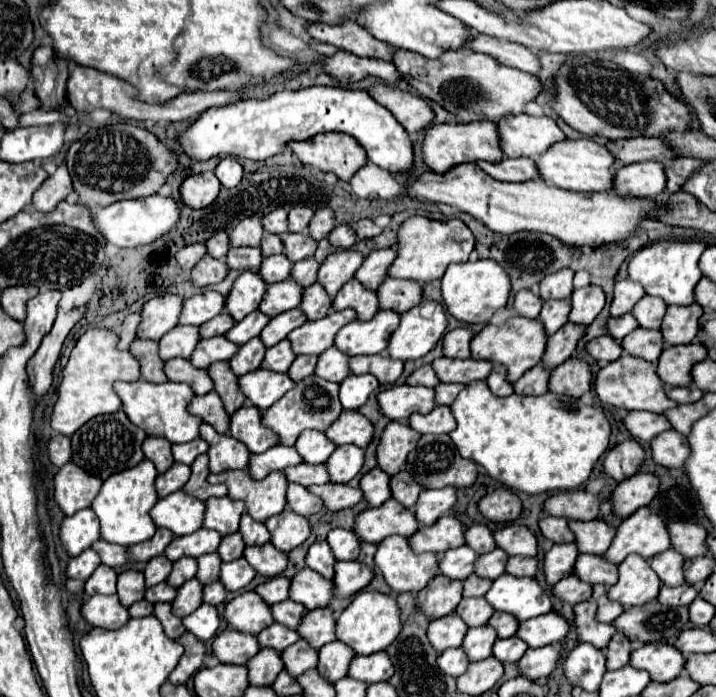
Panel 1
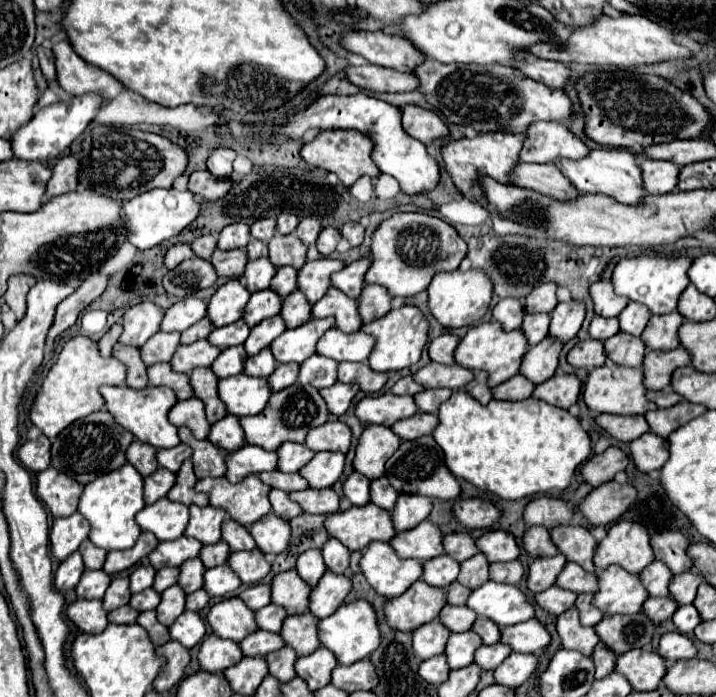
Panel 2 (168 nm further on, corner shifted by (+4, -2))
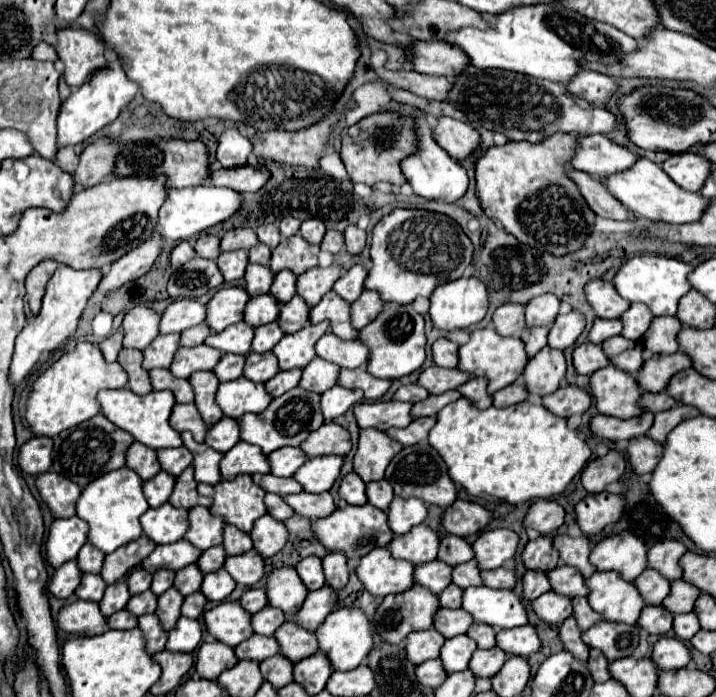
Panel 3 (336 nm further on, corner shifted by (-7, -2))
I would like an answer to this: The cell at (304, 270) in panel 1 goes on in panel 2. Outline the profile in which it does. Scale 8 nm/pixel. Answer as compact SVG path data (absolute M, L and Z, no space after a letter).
M279 267L269 287L281 297L293 293L295 287L297 287L297 269L293 269L293 267Z

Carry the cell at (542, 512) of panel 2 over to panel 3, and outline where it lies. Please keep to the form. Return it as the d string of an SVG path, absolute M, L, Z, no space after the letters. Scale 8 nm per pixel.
M534 501L524 517L524 527L534 529L540 535L552 535L564 525L564 515L564 507L560 507L556 501Z

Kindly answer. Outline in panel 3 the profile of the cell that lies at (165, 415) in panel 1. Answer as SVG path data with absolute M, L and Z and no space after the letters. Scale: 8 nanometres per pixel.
M128 387L122 389L106 389L98 393L98 401L102 405L102 413L120 429L132 433L136 441L152 447L152 449L164 449L164 447L180 447L182 439L176 429L170 427L170 413L176 405L174 393L168 391L150 391L148 395L136 395Z

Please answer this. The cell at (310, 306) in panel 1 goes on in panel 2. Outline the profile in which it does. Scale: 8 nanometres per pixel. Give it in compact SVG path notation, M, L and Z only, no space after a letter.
M293 291L291 295L283 297L281 317L283 317L287 329L299 327L311 319L311 305L305 301L305 295L301 291Z

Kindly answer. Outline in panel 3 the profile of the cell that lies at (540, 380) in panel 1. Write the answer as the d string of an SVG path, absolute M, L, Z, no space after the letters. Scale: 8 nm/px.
M516 381L504 389L500 389L498 393L494 393L494 407L508 407L508 405L516 405L522 403L524 399L528 399L528 389L522 381Z

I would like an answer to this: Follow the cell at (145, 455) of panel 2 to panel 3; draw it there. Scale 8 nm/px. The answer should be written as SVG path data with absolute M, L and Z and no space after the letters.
M134 441L132 449L128 449L128 467L134 469L144 481L152 479L154 475L158 475L162 471L156 451L138 441Z

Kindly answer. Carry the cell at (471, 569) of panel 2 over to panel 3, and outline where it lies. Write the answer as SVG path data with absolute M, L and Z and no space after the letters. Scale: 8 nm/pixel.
M472 559L468 563L462 563L462 565L456 565L454 571L452 571L452 581L462 587L462 589L468 589L470 585L484 585L482 577L480 577L480 567L478 567L478 561Z

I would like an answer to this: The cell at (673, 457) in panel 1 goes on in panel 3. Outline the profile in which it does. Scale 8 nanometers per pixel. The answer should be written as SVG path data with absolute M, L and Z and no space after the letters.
M648 435L630 439L628 455L630 455L630 463L632 463L636 475L652 473L656 469L656 465L660 463L662 453L664 453L664 445L650 439Z

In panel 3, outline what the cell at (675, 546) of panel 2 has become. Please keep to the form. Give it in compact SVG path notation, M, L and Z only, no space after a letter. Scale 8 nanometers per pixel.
M670 539L670 541L660 541L648 551L648 567L660 571L666 579L682 579L682 567L680 559L688 549L684 543Z

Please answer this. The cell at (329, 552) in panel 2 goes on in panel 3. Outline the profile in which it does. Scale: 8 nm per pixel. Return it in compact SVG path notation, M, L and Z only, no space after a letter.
M332 551L322 559L322 563L324 563L324 573L326 573L326 585L334 589L342 589L350 577L348 557L342 551Z

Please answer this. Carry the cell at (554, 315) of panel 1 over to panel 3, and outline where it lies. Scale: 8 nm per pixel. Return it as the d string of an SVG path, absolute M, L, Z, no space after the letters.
M542 325L542 327L528 327L528 329L524 329L524 333L522 333L522 341L524 341L524 345L526 345L526 353L528 353L528 357L534 357L542 347L546 347L548 333L550 333L550 327L548 327L548 325Z

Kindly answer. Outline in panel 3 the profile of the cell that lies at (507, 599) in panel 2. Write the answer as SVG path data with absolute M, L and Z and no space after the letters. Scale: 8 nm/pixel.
M468 587L462 597L462 607L474 621L488 623L494 629L512 629L528 623L526 607L512 589Z

